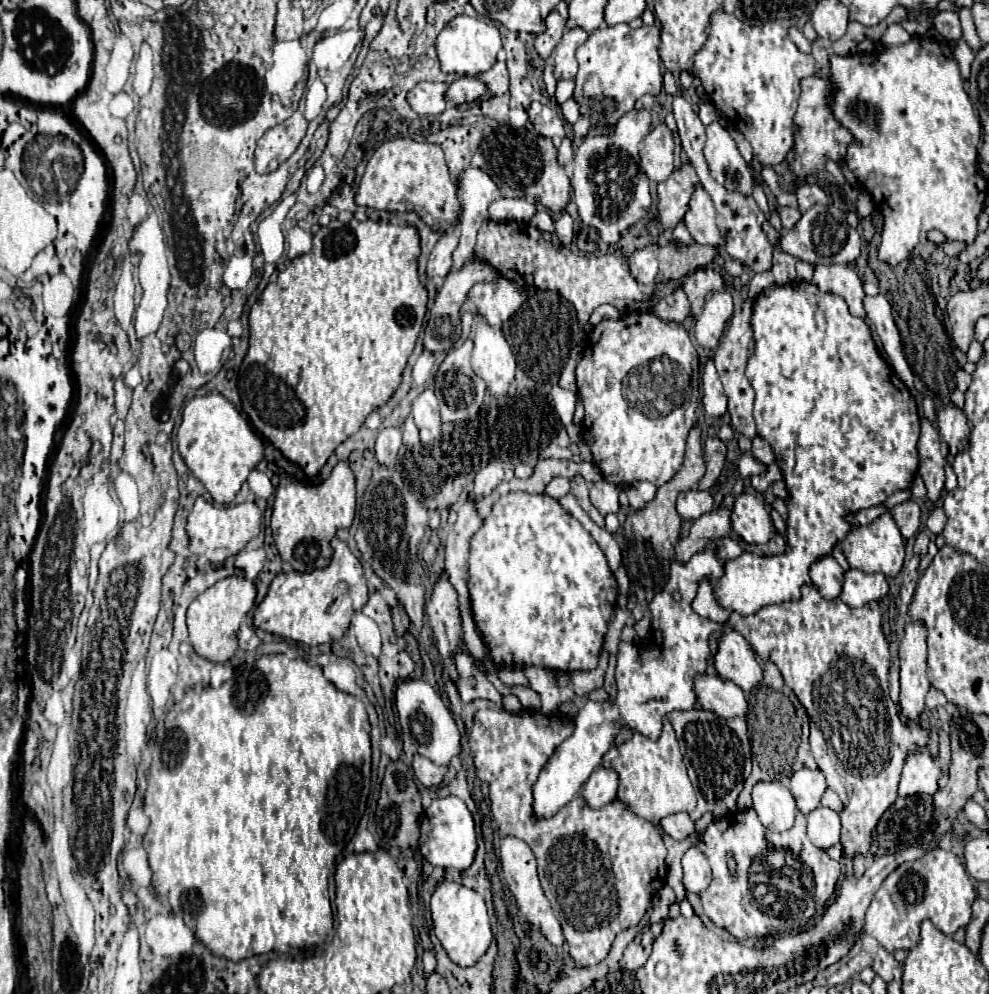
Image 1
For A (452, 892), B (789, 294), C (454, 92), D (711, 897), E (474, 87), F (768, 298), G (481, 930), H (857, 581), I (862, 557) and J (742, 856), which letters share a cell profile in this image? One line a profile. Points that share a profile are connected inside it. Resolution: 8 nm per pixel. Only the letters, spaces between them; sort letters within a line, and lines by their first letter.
A G
B F
C E
D J
H
I

